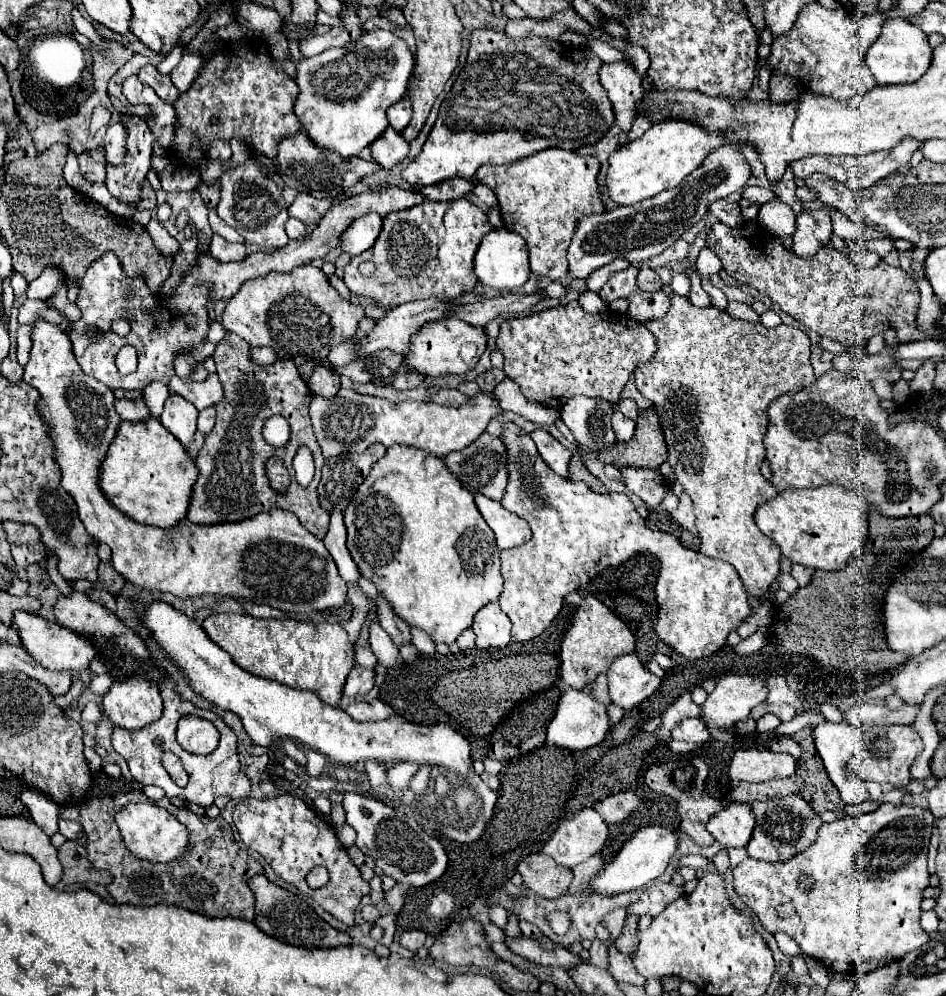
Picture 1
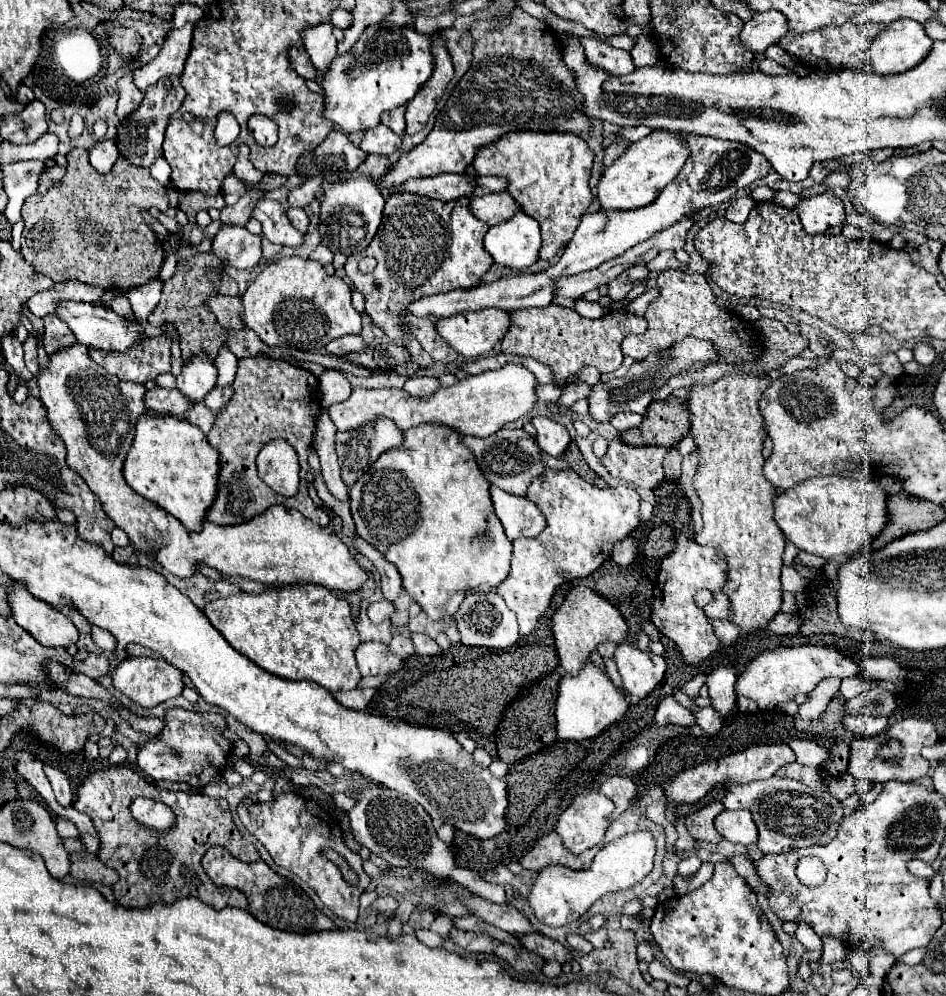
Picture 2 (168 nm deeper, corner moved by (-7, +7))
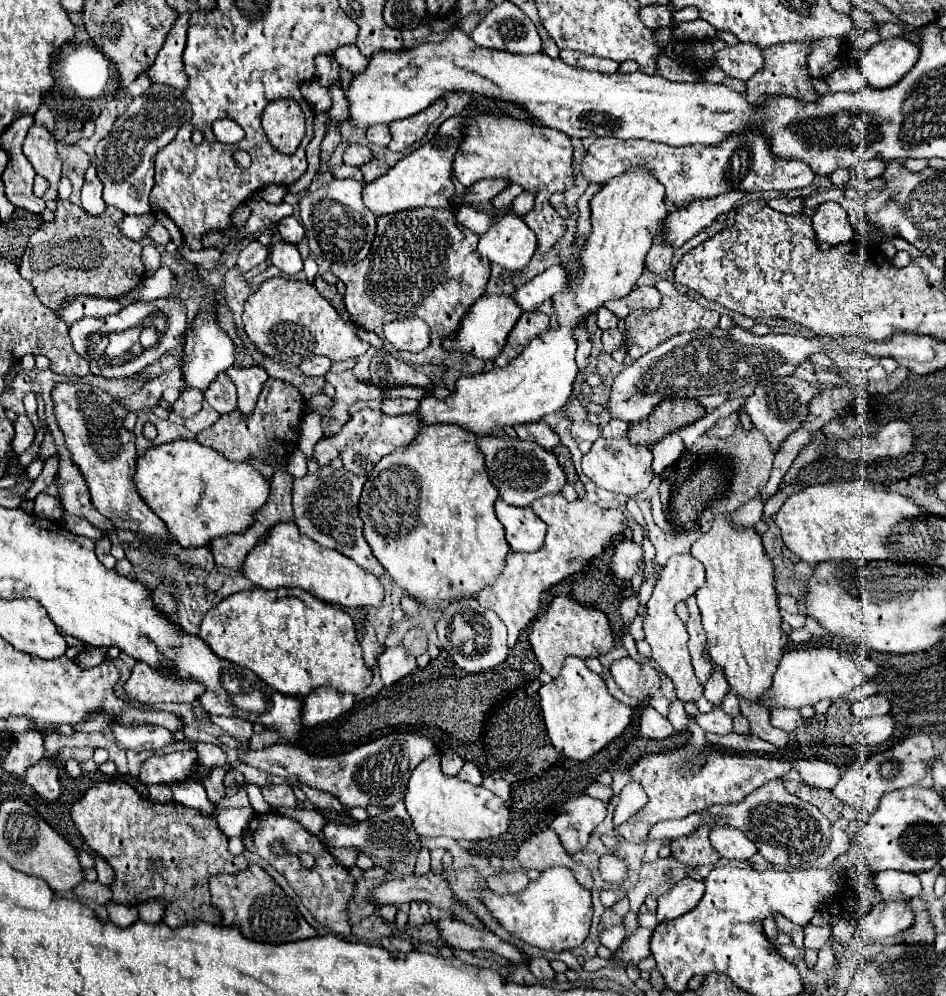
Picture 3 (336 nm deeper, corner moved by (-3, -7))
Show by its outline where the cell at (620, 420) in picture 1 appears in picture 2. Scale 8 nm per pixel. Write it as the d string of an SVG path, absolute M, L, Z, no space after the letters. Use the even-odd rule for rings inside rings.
M622 412L622 414L616 414L610 424L618 430L618 432L624 432L628 428L636 428L642 424L642 416L640 414L634 414L634 412Z

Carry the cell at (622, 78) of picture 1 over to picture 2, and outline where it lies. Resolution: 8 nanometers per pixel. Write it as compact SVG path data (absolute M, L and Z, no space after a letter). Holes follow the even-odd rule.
M580 36L578 40L582 42L586 58L594 66L608 70L610 74L628 74L636 68L630 52L626 52L626 50L614 48L606 42L600 42L600 40L594 40L594 38L588 38L588 36Z

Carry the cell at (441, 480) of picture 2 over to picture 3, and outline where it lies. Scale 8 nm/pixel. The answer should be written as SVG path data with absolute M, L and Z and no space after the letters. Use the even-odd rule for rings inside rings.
M454 424L424 426L410 444L384 456L368 476L360 496L364 538L392 580L418 604L436 612L444 600L474 596L494 586L502 574L510 546L494 514L496 498L498 490L486 476L482 454L476 448L476 436Z

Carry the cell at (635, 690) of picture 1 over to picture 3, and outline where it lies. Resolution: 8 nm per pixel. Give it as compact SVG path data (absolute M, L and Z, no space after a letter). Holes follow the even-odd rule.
M620 658L610 666L612 678L622 688L624 694L646 700L660 688L660 676L658 672L648 664L638 664L632 658Z

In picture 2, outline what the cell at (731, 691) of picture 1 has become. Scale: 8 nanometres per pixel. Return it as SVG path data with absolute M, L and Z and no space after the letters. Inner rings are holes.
M792 646L766 650L754 658L742 674L738 674L736 694L746 696L758 704L760 710L772 710L798 694L812 692L824 678L846 678L860 674L860 666L842 652L828 646Z

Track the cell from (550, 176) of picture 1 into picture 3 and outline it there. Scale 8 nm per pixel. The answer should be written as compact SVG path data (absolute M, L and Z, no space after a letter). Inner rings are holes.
M476 110L468 122L464 144L460 144L460 150L454 156L454 176L466 188L482 178L504 178L520 184L526 192L536 192L534 208L524 216L524 222L536 232L538 250L548 252L566 234L566 222L550 206L548 198L554 192L566 192L574 186L572 152L570 138L554 128L526 124L506 116L490 116Z

